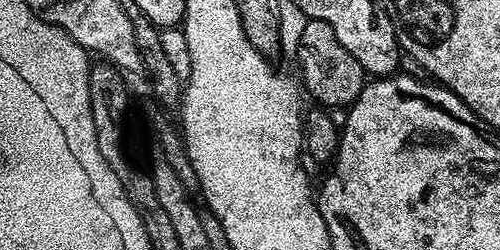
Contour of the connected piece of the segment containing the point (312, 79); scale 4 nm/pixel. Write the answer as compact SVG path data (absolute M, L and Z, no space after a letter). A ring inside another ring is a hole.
M316 18L307 20L305 32L301 32L301 40L297 44L298 50L299 66L303 69L302 85L306 93L308 90L319 101L316 103L327 108L331 106L350 107L351 103L357 100L357 96L361 96L365 85L365 71L353 56L353 52L349 52L349 48L345 48L345 44L337 40L337 32L333 32L333 28L325 24L325 20Z

